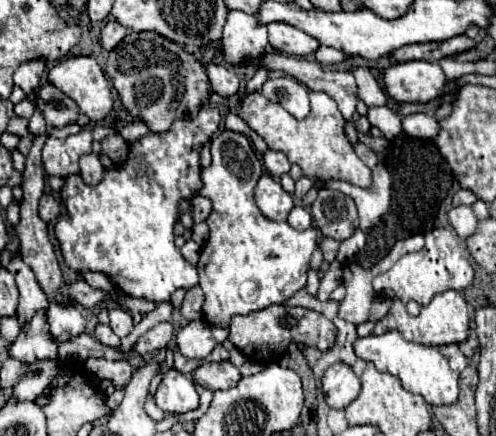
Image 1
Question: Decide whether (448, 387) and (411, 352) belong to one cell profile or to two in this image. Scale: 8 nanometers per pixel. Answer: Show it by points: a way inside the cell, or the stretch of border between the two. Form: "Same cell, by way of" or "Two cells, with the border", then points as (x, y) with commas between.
Same cell, by way of (430, 368)

